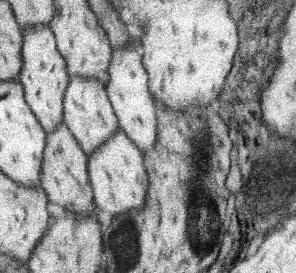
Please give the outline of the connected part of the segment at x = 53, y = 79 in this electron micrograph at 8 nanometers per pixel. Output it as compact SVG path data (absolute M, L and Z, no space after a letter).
M37 23L24 29L24 63L19 80L24 84L29 106L48 133L64 121L64 96L69 86L68 61L57 46L56 33L48 24Z

